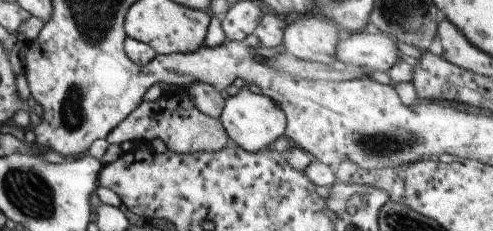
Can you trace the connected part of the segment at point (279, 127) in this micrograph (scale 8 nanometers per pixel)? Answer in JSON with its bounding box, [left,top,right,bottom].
[219,84,287,152]

